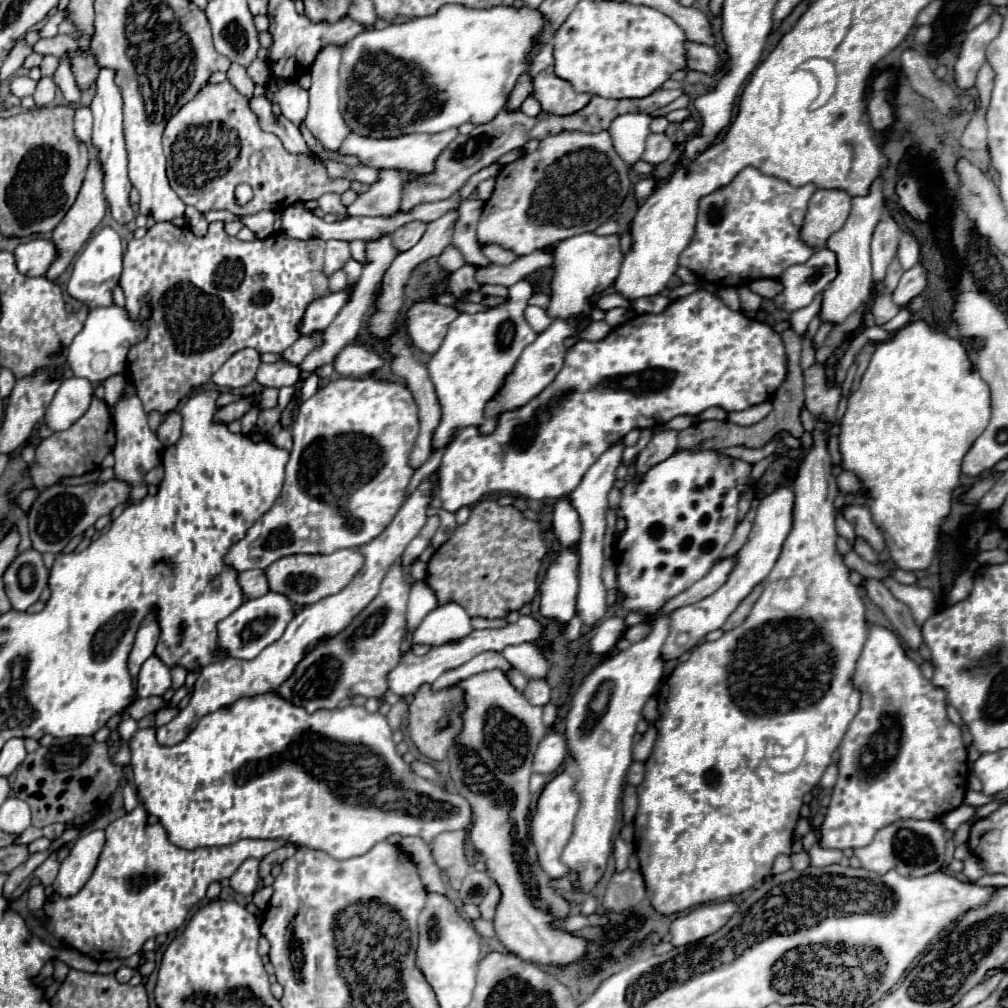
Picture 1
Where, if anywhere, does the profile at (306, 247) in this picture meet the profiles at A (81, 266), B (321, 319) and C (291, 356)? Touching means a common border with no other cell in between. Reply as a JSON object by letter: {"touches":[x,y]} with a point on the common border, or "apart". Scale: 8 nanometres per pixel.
{"A":{"touches":[122,268]},"B":{"touches":[305,309]},"C":{"touches":[289,345]}}

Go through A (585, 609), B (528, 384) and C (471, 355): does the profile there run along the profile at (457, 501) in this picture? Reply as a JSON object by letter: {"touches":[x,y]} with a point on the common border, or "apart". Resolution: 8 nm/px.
{"A":{"touches":[592,464]},"B":{"touches":[525,403]},"C":{"touches":[466,427]}}

